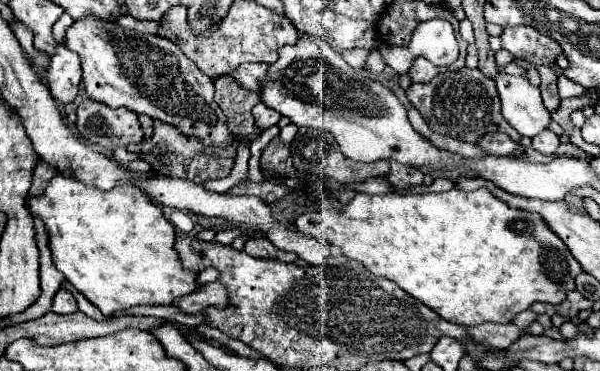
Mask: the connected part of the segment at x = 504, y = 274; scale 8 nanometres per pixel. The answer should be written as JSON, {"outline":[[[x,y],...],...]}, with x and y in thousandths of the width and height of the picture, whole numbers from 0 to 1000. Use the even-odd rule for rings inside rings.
{"outline":[[[807,504],[793,515],[750,509],[743,520],[703,526],[597,520],[570,563],[513,569],[497,580],[490,601],[497,623],[540,639],[550,660],[567,666],[570,687],[607,709],[620,741],[657,757],[667,779],[760,876],[787,881],[807,865],[847,871],[857,844],[880,833],[893,811],[930,822],[943,806],[943,790],[960,774],[957,752],[970,736],[967,709],[947,687],[947,666],[900,585],[850,563]]]}

